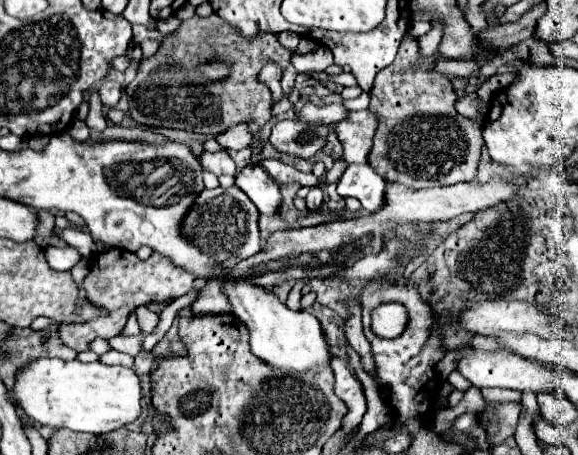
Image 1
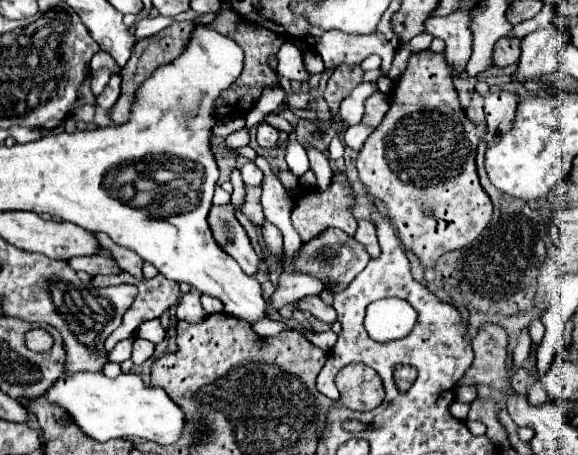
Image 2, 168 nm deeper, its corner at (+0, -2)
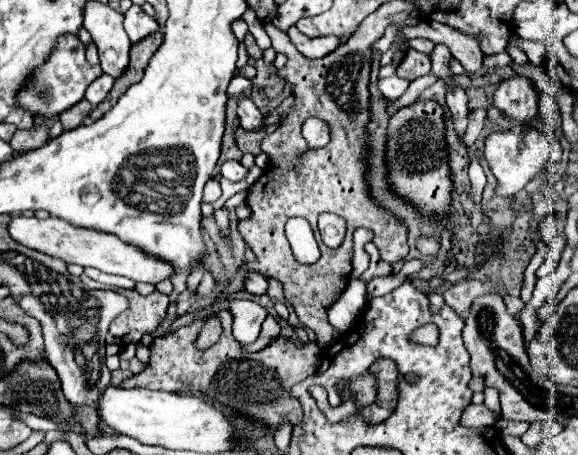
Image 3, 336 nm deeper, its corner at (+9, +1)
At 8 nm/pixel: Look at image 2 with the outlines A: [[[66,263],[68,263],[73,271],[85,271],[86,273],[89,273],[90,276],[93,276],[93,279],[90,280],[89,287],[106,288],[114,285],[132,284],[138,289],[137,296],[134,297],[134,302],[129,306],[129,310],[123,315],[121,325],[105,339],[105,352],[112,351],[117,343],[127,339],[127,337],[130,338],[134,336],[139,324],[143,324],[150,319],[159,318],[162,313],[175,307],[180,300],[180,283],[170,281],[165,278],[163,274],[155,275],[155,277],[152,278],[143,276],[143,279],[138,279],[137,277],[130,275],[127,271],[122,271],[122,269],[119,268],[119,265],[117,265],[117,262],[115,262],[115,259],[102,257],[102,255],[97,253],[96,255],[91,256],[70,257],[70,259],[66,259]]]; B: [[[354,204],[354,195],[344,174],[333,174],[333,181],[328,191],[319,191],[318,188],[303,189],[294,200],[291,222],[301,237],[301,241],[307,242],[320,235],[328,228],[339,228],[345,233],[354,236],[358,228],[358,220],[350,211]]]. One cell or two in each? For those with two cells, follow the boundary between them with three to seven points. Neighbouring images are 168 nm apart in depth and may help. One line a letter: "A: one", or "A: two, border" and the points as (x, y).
A: two, border (121, 269), (118, 273), (99, 273), (93, 276)
B: one

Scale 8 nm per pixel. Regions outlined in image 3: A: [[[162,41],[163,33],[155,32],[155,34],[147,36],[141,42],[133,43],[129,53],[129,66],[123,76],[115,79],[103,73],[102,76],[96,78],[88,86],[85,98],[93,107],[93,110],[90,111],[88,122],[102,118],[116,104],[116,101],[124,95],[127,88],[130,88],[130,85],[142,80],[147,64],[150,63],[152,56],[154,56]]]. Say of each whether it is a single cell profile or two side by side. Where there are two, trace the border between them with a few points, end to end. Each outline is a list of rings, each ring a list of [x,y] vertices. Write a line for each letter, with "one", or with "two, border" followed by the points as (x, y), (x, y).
A: two, border (115, 79), (105, 97), (93, 107)

